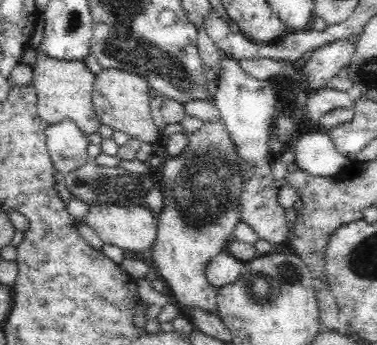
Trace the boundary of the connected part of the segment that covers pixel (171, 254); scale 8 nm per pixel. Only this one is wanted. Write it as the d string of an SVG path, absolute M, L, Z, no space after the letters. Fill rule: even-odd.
M220 119L217 123L204 123L203 127L188 135L188 147L176 157L166 158L160 166L160 190L163 193L164 207L159 211L157 238L150 249L154 267L158 269L166 287L170 287L174 299L182 307L200 309L207 313L217 313L218 288L206 279L208 262L218 253L226 251L226 239L233 233L240 221L240 195L245 177L240 170L240 161Z

